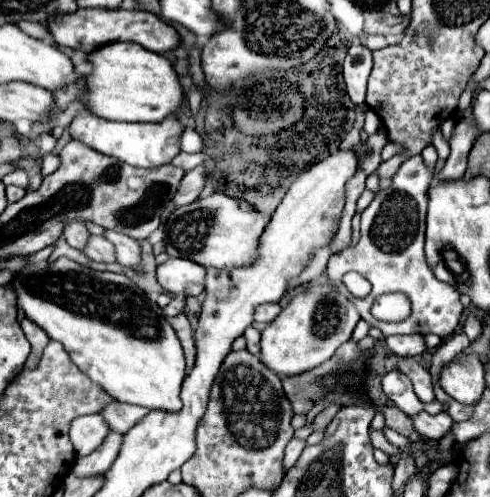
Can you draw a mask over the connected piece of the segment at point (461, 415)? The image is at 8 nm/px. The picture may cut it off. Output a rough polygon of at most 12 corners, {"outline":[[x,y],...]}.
{"outline":[[450,401],[448,415],[454,421],[466,421],[472,405]]}

